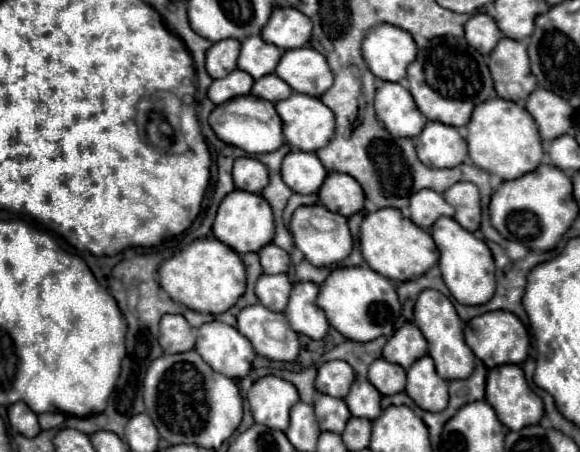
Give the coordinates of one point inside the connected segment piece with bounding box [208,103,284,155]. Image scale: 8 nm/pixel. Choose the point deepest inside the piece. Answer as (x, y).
(250, 135)

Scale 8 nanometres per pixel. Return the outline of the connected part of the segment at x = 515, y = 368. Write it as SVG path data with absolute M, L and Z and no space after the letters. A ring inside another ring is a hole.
M502 365L502 367L490 369L488 381L486 381L486 401L494 407L498 419L502 419L502 423L510 431L520 431L522 427L536 425L544 415L544 403L526 383L526 377L520 365Z

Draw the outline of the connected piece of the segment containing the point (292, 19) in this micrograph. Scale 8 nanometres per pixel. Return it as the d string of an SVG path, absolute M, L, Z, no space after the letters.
M276 7L266 27L262 27L262 39L284 51L304 47L310 41L310 33L310 19L296 7Z

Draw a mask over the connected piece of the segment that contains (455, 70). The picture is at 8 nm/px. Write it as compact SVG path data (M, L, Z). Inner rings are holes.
M440 37L428 41L418 57L408 67L408 89L418 103L418 109L430 119L444 125L462 127L470 121L472 109L494 95L494 83L490 79L484 57L466 43L464 37Z

